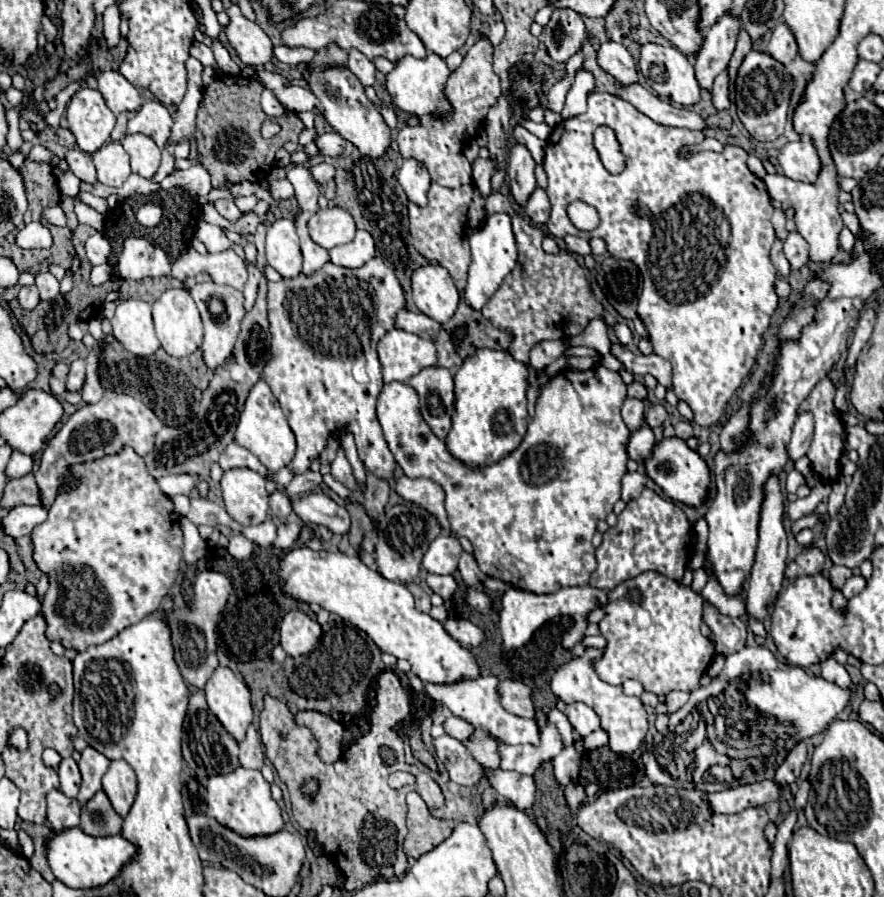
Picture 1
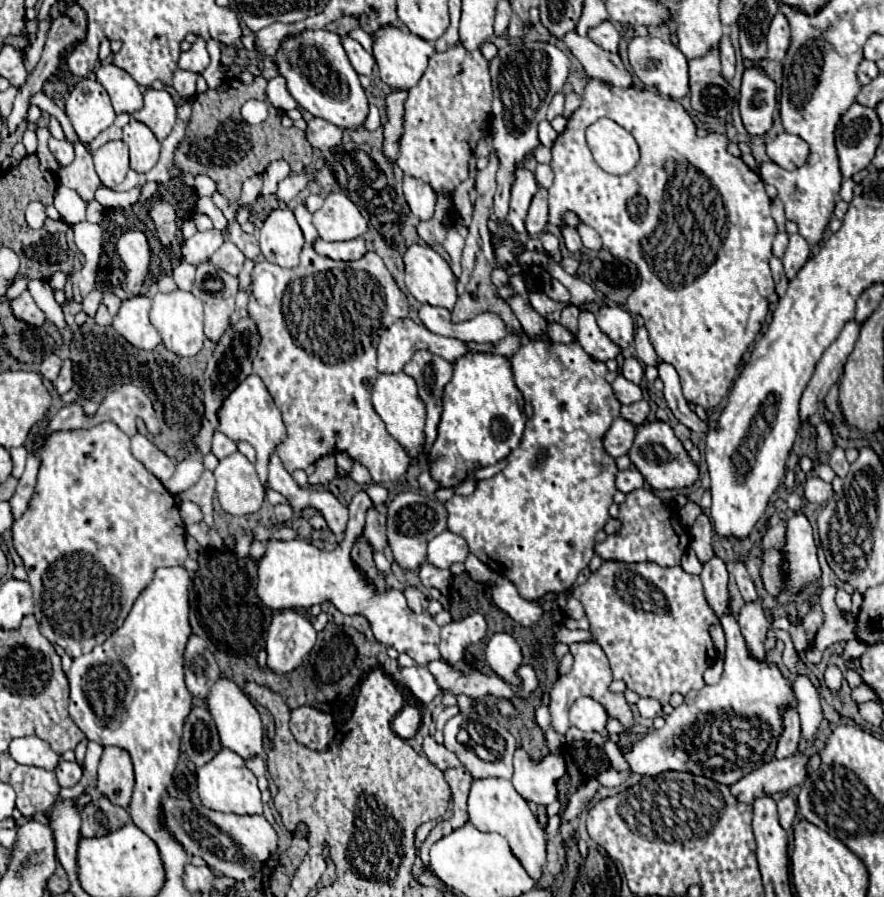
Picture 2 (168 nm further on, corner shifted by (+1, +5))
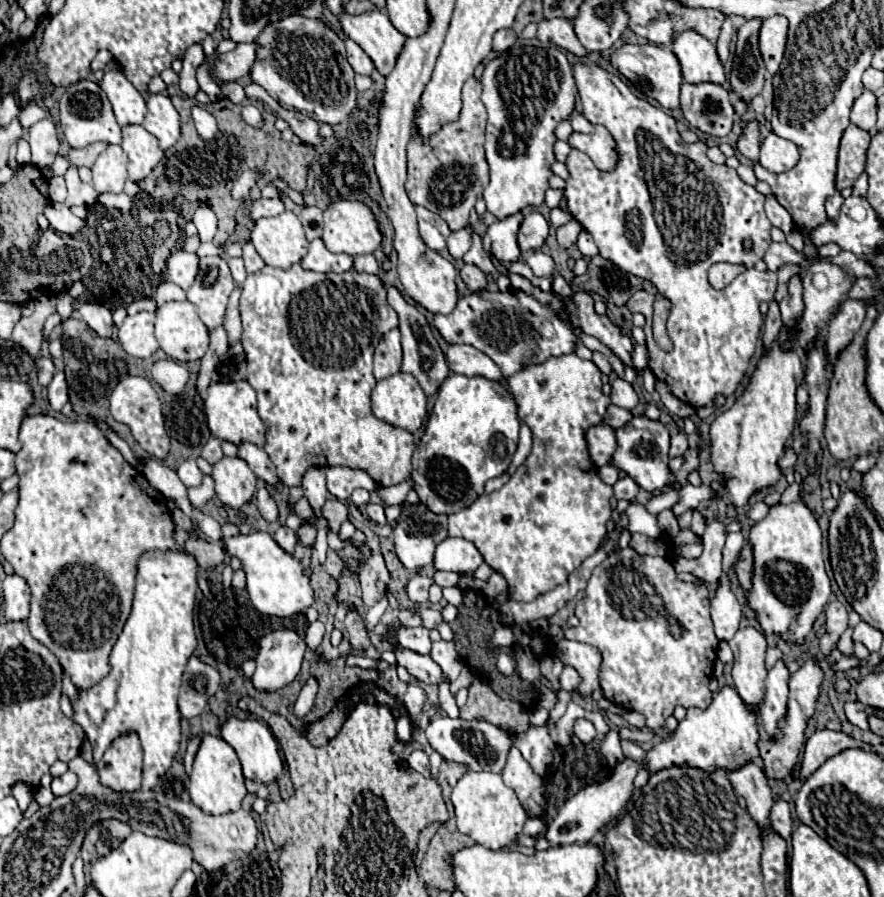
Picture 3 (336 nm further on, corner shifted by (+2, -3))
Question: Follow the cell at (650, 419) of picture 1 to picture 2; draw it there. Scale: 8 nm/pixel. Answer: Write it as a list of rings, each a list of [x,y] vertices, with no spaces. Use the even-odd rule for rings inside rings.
[[[640,399],[640,401],[632,403],[632,405],[622,405],[622,409],[620,409],[620,417],[626,419],[626,421],[630,421],[630,423],[634,423],[634,425],[640,425],[640,423],[646,421],[648,411],[650,411],[648,403],[646,403],[644,399]]]

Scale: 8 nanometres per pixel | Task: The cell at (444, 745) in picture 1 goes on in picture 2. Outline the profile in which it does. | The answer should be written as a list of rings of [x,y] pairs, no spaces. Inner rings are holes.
[[[430,735],[424,737],[424,743],[422,743],[422,751],[426,755],[426,759],[438,767],[440,771],[452,767],[452,765],[460,765],[458,757],[454,753],[448,753],[448,749],[444,749],[444,745],[438,745]]]

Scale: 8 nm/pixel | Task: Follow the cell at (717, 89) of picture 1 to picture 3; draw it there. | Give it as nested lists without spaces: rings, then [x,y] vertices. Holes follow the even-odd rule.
[[[727,17],[727,21],[723,23],[723,29],[721,29],[721,35],[717,39],[717,53],[719,53],[719,59],[725,63],[729,59],[729,45],[731,45],[731,40],[735,30],[733,25],[731,25],[731,19]]]

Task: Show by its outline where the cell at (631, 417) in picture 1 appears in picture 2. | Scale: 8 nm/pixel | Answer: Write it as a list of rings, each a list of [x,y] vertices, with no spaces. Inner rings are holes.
[[[618,375],[618,377],[614,379],[612,389],[614,389],[616,399],[618,399],[622,405],[630,405],[630,403],[642,399],[642,391],[640,391],[640,387],[634,385],[632,381],[628,381],[628,379],[622,377],[622,375]]]

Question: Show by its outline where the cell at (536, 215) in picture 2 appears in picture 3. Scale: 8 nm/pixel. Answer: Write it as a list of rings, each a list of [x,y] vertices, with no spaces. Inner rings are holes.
[[[529,209],[525,213],[525,219],[519,227],[519,247],[521,251],[539,249],[549,235],[549,223],[537,209]]]

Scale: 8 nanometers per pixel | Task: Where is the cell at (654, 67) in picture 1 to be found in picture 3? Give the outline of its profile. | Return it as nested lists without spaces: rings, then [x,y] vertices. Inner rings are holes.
[[[623,45],[611,55],[611,65],[625,75],[635,89],[659,101],[663,109],[677,109],[679,107],[679,87],[683,83],[683,75],[679,73],[679,59],[671,49],[659,45]]]

